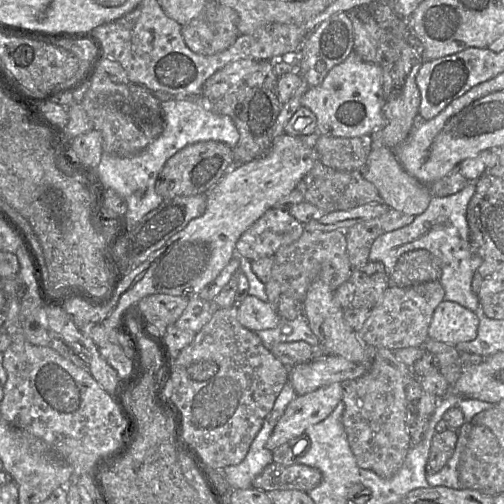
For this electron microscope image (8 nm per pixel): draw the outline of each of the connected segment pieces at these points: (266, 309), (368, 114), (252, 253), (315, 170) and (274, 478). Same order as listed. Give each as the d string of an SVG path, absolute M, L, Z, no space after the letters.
M248 294L241 303L237 303L237 319L245 328L256 332L277 327L280 316L268 301Z
M351 53L343 62L335 65L317 86L309 87L301 98L301 105L309 108L317 118L317 133L334 137L358 137L371 134L385 123L382 93L383 70L379 64L364 61L356 53Z
M273 207L241 234L236 254L251 261L274 256L281 247L298 240L304 231L303 224L289 211Z
M317 158L312 169L302 178L296 188L302 193L304 201L324 210L326 213L382 202L375 185L366 179L367 172L367 164L353 171L338 171L325 166Z
M272 462L253 480L252 488L269 492L272 490L301 490L308 492L322 481L319 469L296 463L283 466Z

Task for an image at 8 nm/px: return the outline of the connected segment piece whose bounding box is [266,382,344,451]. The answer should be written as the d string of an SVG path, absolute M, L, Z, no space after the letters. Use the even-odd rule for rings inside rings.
M335 382L313 392L297 395L279 418L266 448L273 451L304 434L309 426L324 420L342 402L343 386L344 384Z

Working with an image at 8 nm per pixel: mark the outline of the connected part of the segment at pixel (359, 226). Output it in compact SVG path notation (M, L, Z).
M389 208L377 218L359 222L348 228L345 235L352 270L367 264L371 246L377 237L409 225L414 219L413 215Z

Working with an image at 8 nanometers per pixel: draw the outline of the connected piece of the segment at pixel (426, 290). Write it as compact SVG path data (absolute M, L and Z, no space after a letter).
M439 281L427 282L411 287L388 287L381 301L371 310L360 330L358 338L369 348L387 348L391 351L407 347L422 347L428 337L428 329L436 307L444 300L444 289Z

